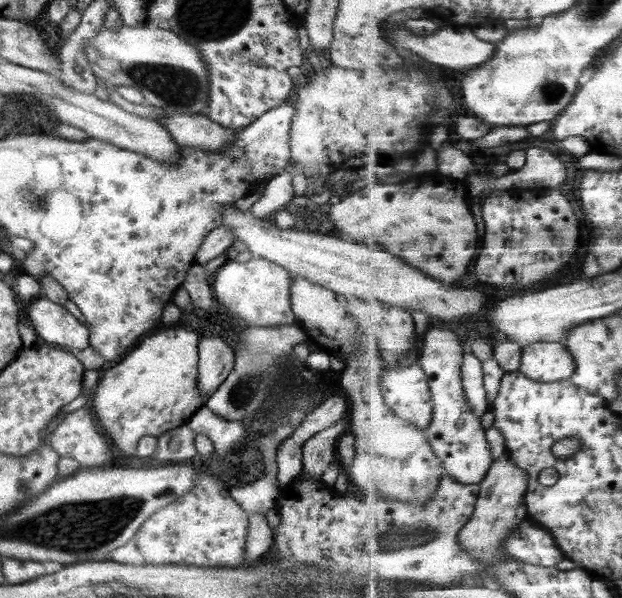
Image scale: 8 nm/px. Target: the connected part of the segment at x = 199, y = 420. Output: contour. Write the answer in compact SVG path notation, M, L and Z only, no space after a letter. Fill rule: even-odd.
M206 406L196 410L187 421L195 434L204 434L212 440L215 458L224 456L230 448L246 438L246 430L240 421L226 421L213 414Z

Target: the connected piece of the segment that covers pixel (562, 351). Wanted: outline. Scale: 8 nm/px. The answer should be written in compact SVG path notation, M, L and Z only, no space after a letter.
M546 342L529 345L523 350L521 372L531 380L560 383L575 376L575 357L566 343Z

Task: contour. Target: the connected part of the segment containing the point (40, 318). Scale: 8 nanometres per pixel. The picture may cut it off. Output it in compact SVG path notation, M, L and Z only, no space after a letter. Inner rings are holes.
M39 297L33 301L27 314L41 342L78 350L89 346L88 329L64 305Z

